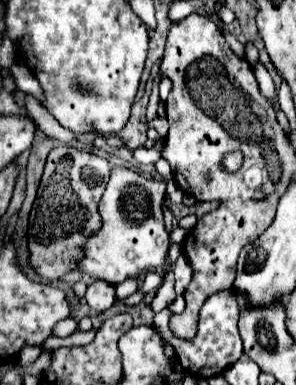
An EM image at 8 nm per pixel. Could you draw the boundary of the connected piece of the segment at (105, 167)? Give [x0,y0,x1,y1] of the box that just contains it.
[28,145,110,279]

